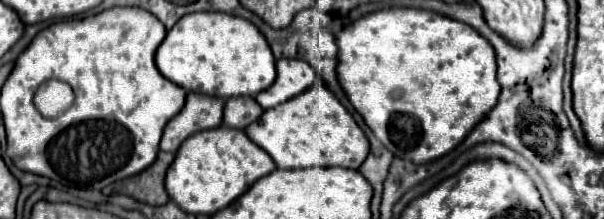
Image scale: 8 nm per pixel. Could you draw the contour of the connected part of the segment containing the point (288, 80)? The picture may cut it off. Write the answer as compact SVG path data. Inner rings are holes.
M279 59L277 61L277 79L267 91L261 91L255 101L263 109L271 109L279 103L285 103L299 93L307 91L315 81L315 71L307 61L301 59Z

